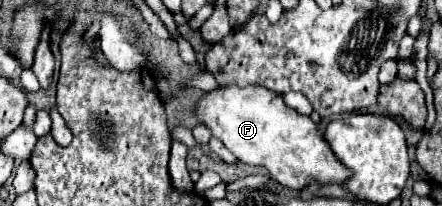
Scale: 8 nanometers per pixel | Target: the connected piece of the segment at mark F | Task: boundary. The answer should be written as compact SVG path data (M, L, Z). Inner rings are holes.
M218 86L198 98L194 116L212 132L214 138L222 140L238 160L264 166L274 180L288 188L302 190L310 180L320 184L342 184L350 176L324 142L310 116L302 116L294 108L286 106L282 96L266 86Z

